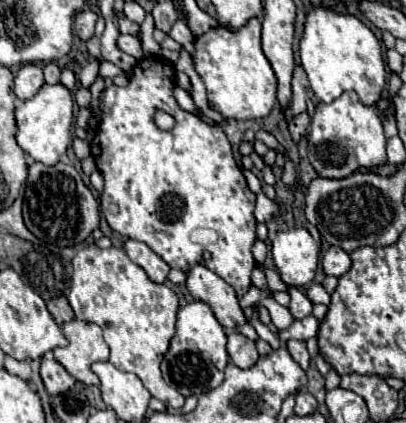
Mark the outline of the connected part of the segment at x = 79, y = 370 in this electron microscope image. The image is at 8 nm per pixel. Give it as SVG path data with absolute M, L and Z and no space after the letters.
M70 320L62 326L62 334L68 338L68 346L54 350L54 358L78 382L98 386L100 380L90 370L90 364L108 360L108 346L102 338L102 330L84 320Z

